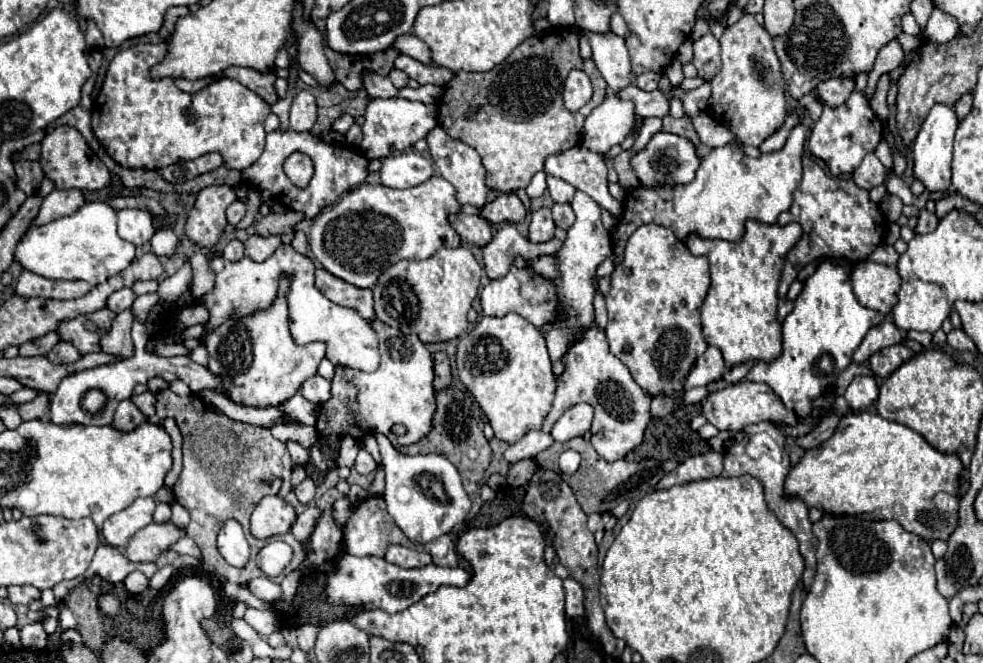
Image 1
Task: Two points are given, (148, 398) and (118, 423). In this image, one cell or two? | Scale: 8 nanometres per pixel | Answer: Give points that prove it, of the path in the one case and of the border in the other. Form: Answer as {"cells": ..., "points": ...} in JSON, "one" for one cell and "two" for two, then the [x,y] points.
{"cells":"two","points":[[130,399],[132,400],[132,403],[134,403],[134,405],[136,405],[136,407],[138,407],[138,409],[140,409],[140,411],[147,418]]}

